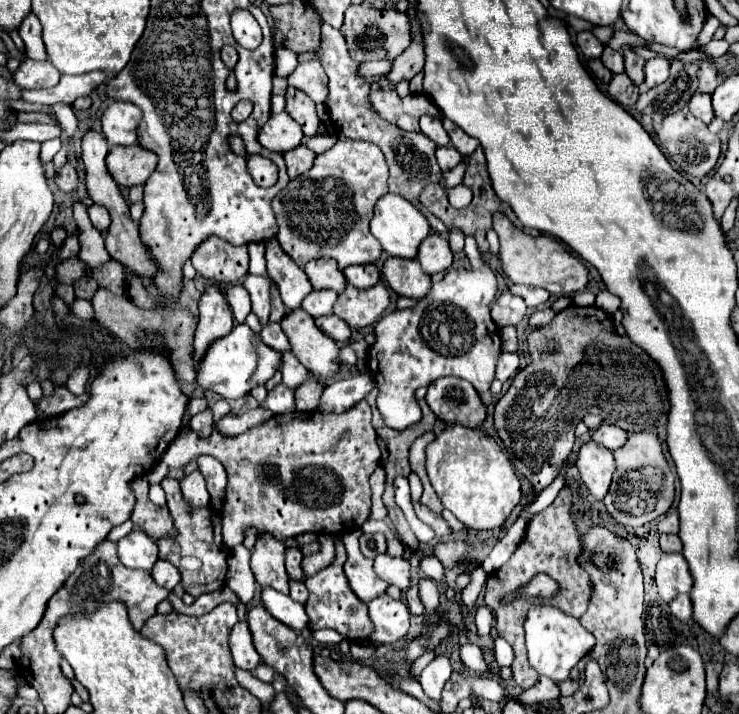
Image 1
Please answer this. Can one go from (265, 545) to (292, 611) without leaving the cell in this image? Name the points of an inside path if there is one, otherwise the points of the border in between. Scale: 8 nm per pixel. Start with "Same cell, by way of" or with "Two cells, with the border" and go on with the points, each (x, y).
Two cells, with the border (260, 589), (273, 588), (274, 590), (276, 590), (276, 592), (281, 592), (282, 594), (289, 596)

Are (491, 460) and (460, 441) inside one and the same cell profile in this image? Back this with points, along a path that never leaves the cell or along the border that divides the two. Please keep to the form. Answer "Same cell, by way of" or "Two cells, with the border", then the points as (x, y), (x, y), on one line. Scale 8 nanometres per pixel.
Same cell, by way of (476, 448)

